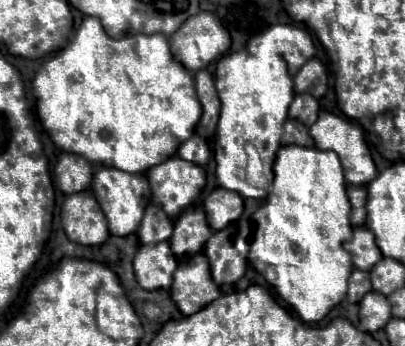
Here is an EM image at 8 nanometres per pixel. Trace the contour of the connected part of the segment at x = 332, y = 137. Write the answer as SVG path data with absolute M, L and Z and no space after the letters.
M320 111L318 121L310 127L310 135L312 135L318 149L330 149L330 151L338 153L340 163L344 167L344 177L348 183L352 183L352 185L366 183L368 185L376 177L376 167L374 167L374 161L370 157L370 149L368 149L366 139L364 139L364 129L360 129L360 125L356 125L348 119L342 119L334 113Z

